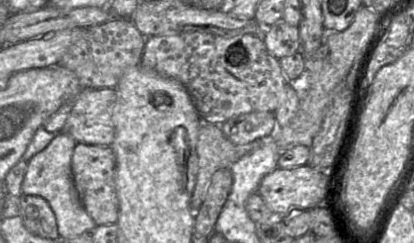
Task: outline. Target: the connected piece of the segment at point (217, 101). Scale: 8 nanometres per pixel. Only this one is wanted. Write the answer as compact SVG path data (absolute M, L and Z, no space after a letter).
M191 31L149 37L140 65L180 82L187 89L202 122L214 125L250 112L274 113L288 82L279 60L268 51L262 35L251 33L223 37Z

